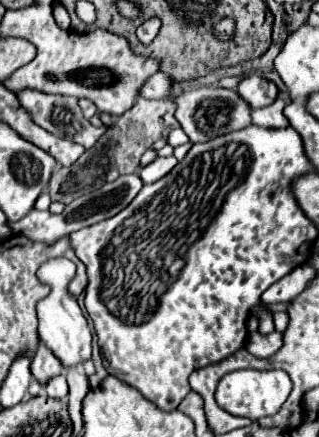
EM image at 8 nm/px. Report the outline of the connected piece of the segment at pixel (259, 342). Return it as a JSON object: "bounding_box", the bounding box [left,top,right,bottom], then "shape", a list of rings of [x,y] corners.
{"bounding_box":[246,331,282,359],"shape":[[[278,331],[270,333],[270,335],[254,333],[254,335],[248,335],[248,341],[246,341],[246,349],[254,357],[260,357],[260,359],[272,357],[280,347],[282,347],[282,335]]]}

